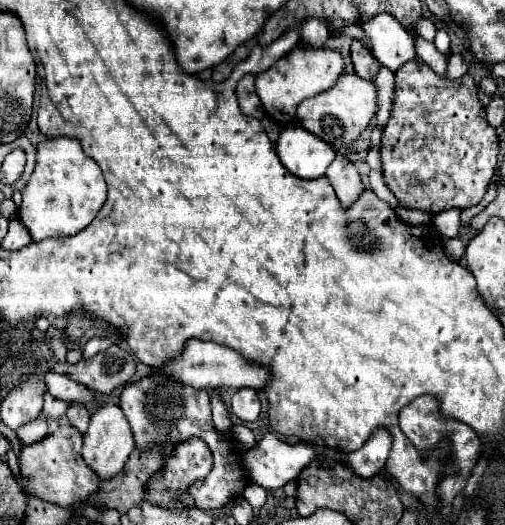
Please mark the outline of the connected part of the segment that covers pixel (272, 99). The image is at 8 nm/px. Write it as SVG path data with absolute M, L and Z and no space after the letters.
M297 45L289 55L281 57L269 71L257 75L257 81L255 81L257 95L259 95L265 111L279 125L291 125L291 123L295 123L295 117L297 117L297 105L303 99L315 97L315 95L331 89L331 85L335 85L335 81L343 73L343 69L345 69L345 63L343 63L343 57L339 51L305 49L305 47Z

